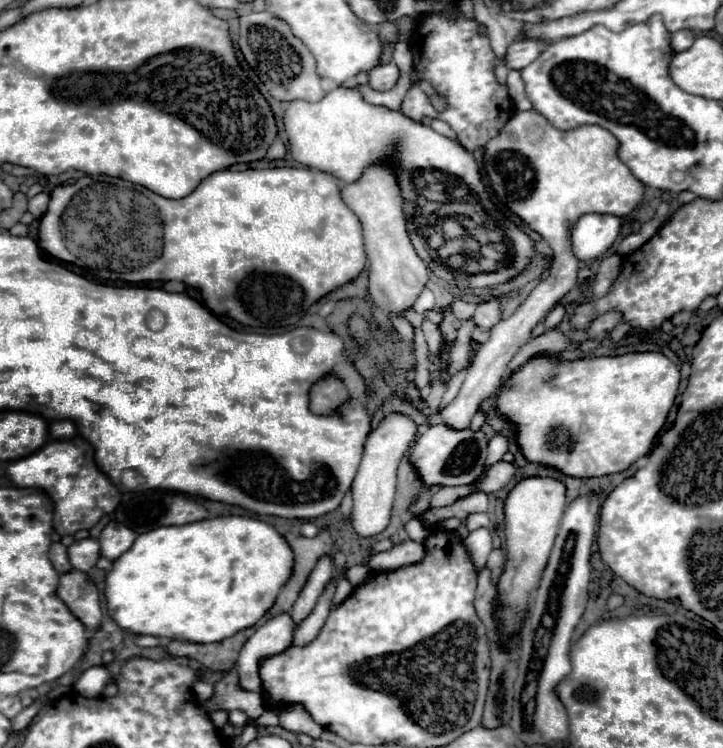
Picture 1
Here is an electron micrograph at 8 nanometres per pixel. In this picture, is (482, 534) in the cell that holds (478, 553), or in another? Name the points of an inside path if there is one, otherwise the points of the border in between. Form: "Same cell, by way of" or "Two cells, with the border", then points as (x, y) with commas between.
Same cell, by way of (480, 544)

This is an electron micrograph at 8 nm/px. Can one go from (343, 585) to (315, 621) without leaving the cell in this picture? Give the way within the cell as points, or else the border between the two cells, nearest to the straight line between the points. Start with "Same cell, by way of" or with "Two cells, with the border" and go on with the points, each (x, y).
Two cells, with the border (330, 610), (330, 602), (334, 597), (337, 582)

